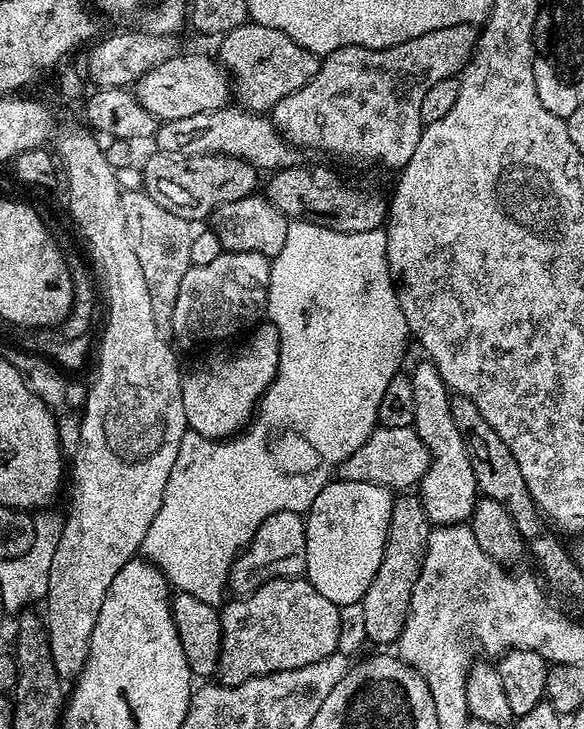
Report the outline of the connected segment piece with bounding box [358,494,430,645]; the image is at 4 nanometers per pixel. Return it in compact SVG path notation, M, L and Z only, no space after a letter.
M412 494L401 495L404 496L401 500L399 497L392 501L392 518L388 527L384 557L378 566L378 574L374 574L374 578L370 582L370 586L366 590L363 600L358 605L360 620L364 623L364 632L376 644L395 645L399 641L400 635L403 634L404 627L408 622L408 611L412 609L414 586L422 574L422 566L424 565L426 550L428 549L428 537L430 535L428 515L424 507L420 504L419 499L415 495L408 495Z

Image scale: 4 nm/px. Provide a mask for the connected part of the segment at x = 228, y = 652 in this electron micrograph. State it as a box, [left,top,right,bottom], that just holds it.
[218,578,341,688]

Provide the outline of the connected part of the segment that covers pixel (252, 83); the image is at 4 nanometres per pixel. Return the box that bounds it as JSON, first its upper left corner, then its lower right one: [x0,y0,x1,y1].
[219,22,317,114]

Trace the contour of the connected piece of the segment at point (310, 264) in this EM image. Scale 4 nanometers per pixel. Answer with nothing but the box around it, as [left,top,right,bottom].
[240,218,410,513]

